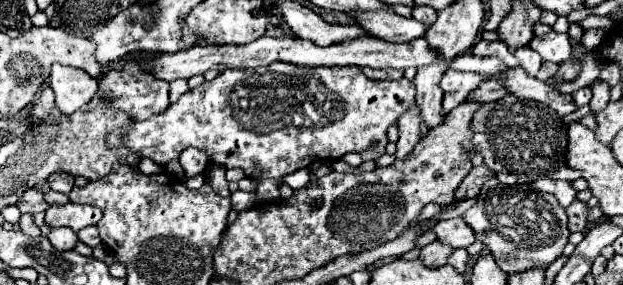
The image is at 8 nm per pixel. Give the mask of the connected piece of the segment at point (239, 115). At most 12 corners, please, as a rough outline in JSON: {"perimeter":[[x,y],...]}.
{"perimeter":[[356,65],[222,71],[112,131],[250,179],[386,153],[408,79]]}

